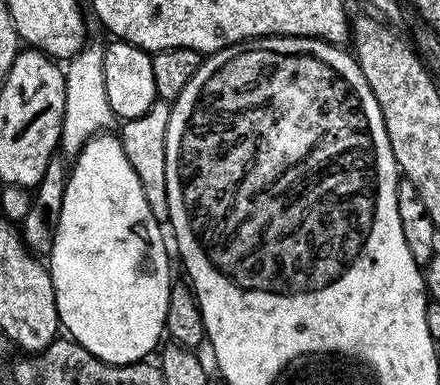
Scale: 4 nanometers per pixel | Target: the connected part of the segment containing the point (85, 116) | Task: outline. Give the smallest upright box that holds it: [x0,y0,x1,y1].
[61,40,116,157]

